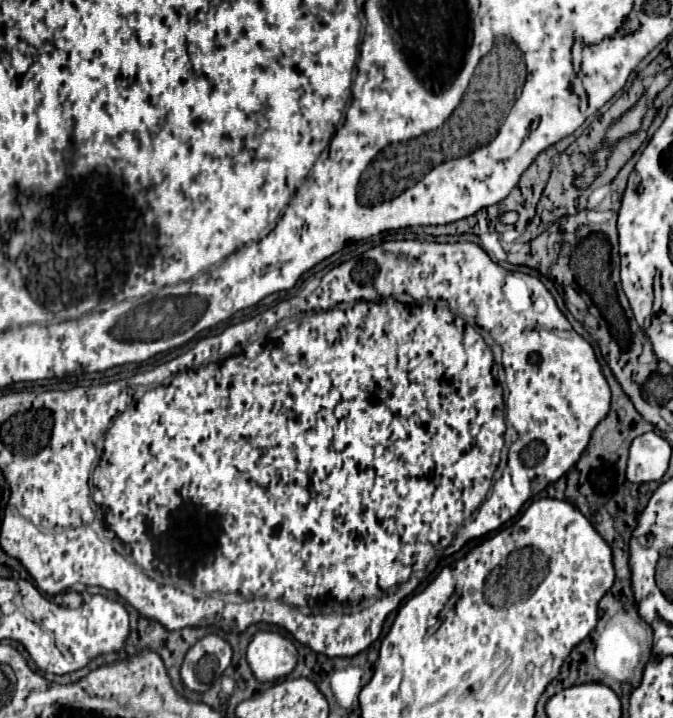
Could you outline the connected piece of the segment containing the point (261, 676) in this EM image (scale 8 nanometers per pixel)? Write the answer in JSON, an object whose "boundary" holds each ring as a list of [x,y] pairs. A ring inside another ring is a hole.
{"boundary":[[[260,630],[248,644],[248,664],[260,682],[270,682],[292,672],[298,652],[280,632]]]}

